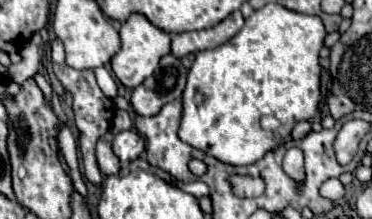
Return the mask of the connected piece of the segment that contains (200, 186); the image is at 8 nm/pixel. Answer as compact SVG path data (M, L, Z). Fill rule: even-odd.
M174 179L174 183L176 183L182 191L186 191L186 193L190 193L190 195L194 195L194 197L208 195L208 187L206 187L206 183L202 183L202 181L194 181L194 183L178 183L178 179Z

